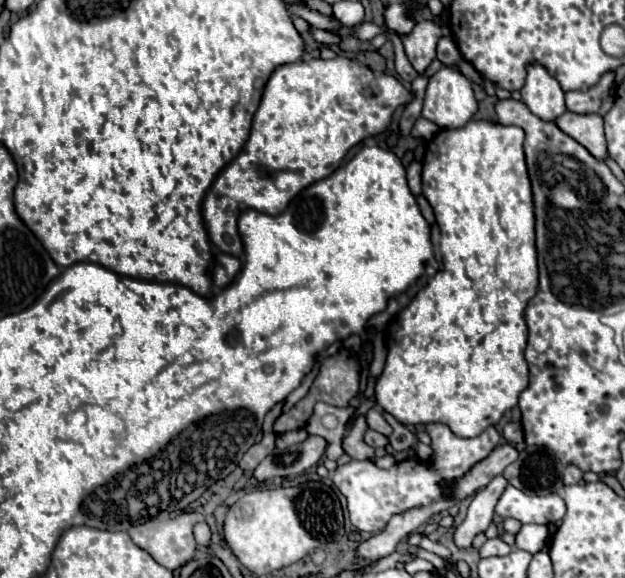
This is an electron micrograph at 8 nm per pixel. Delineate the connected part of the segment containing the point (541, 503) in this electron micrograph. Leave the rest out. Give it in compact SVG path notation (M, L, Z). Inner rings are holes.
M508 485L498 499L496 513L500 517L514 517L520 523L556 523L566 513L566 503L562 495L550 493L544 497L526 495L520 489Z

